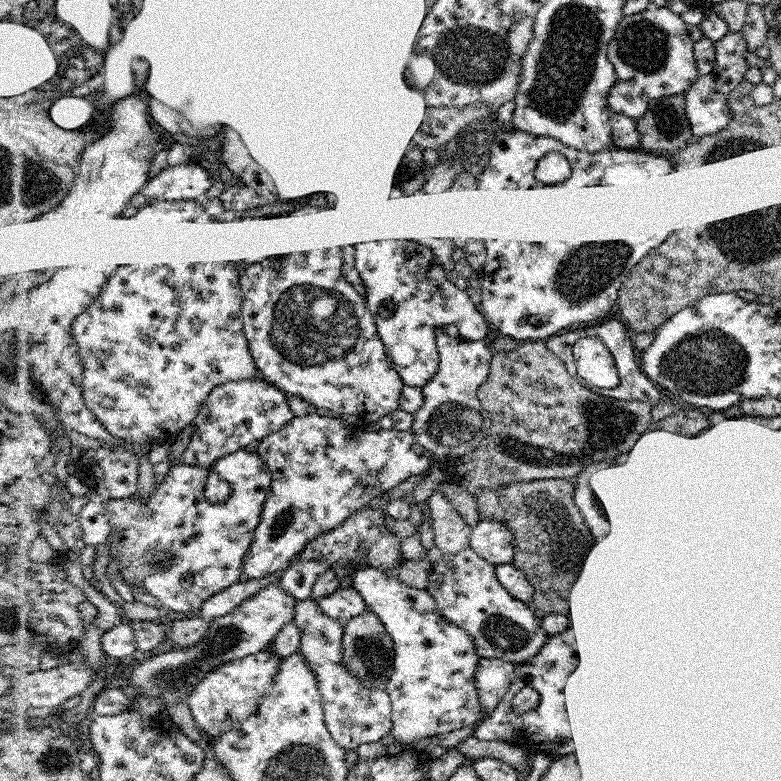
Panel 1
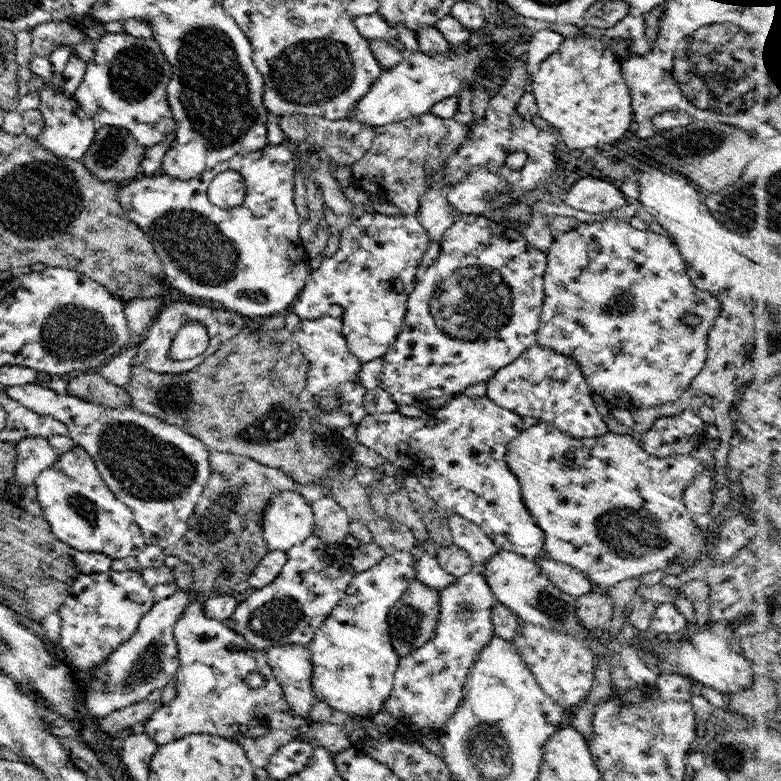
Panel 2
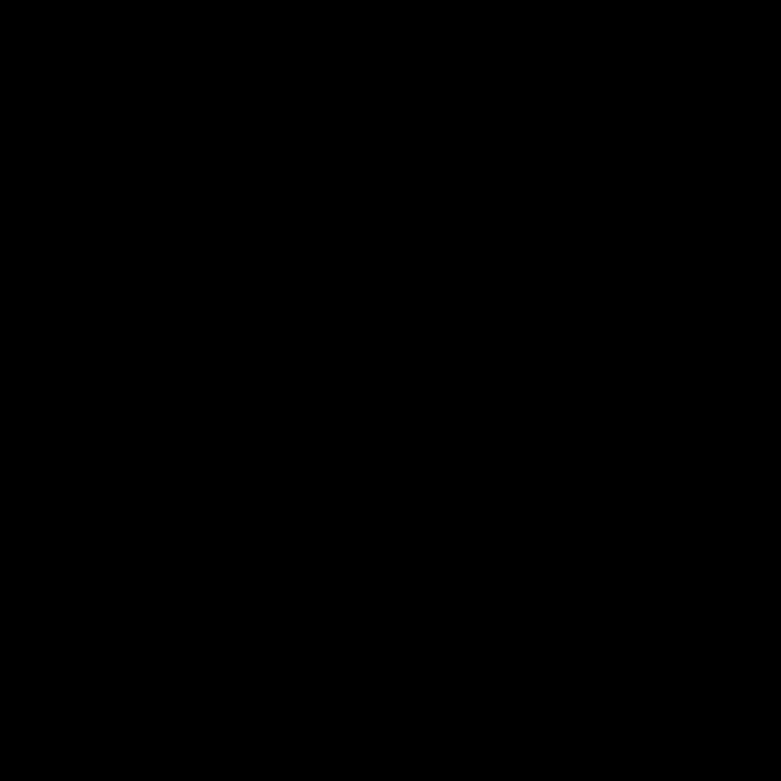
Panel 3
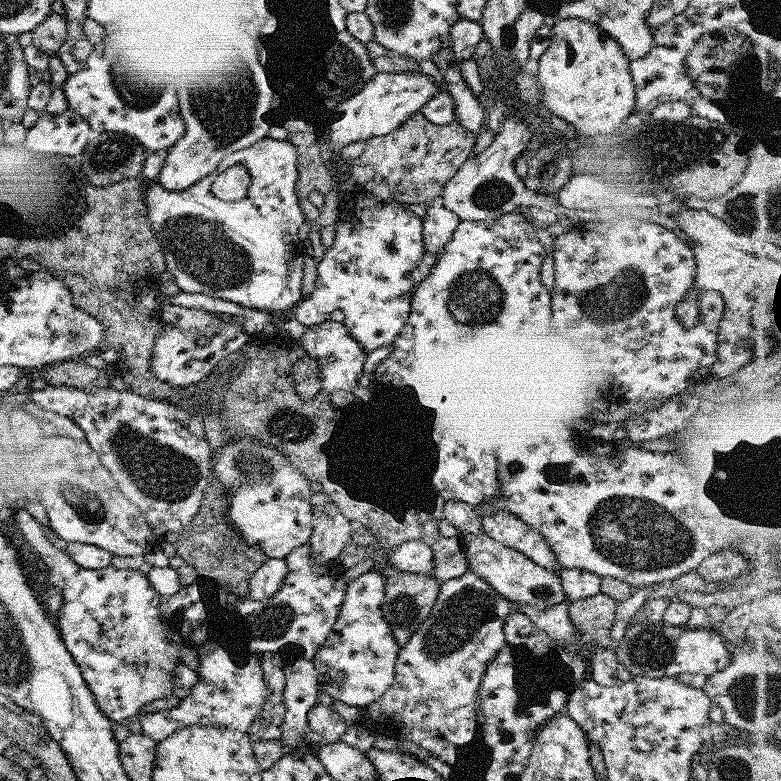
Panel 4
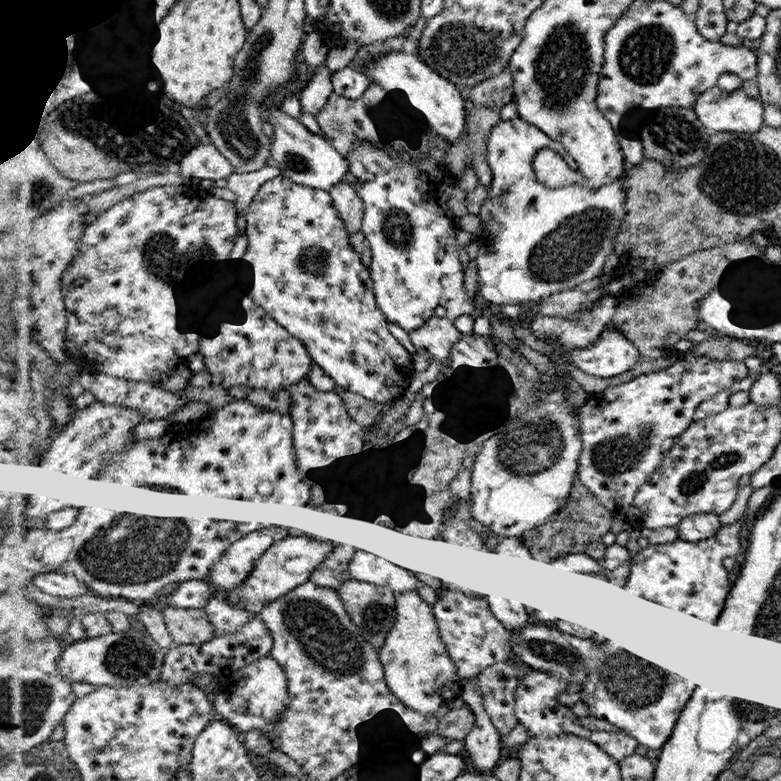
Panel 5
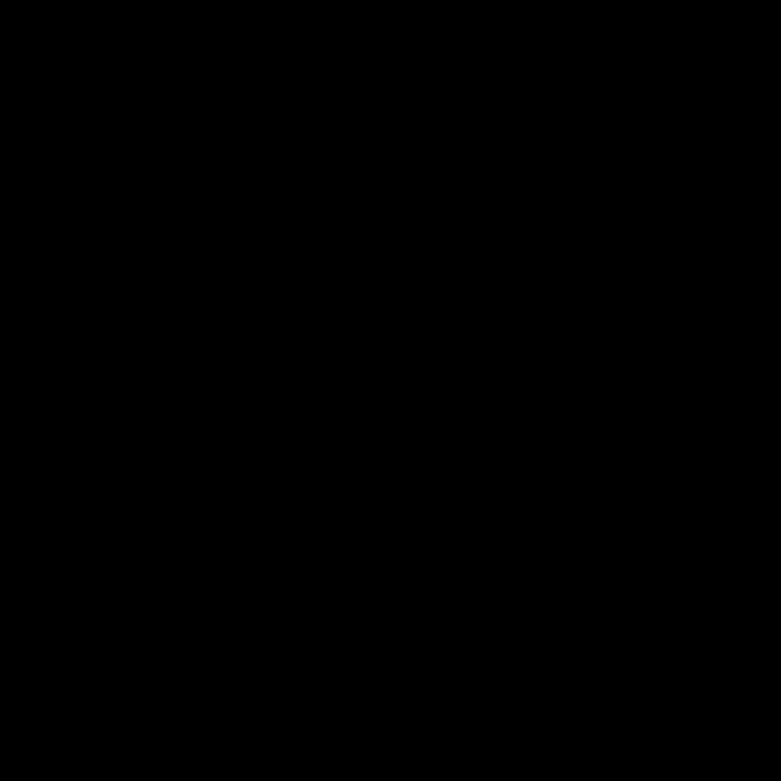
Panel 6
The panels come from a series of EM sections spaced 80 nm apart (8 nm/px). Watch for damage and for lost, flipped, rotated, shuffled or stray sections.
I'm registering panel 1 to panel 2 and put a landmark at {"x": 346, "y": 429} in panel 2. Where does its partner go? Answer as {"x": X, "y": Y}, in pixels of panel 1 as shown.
{"x": 436, "y": 448}

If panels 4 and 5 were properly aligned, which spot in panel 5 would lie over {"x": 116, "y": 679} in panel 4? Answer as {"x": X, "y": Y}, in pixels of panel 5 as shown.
{"x": 658, "y": 705}

